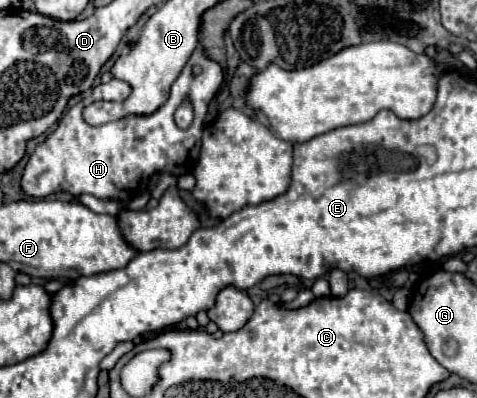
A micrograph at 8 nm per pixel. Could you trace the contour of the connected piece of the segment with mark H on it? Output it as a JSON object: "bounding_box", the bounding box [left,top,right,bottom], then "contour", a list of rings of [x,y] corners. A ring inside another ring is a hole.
{"bounding_box":[21,46,223,200],"contour":[[[199,46],[189,62],[185,64],[181,76],[175,80],[175,84],[171,86],[171,94],[167,98],[167,102],[163,106],[159,106],[153,114],[149,116],[135,116],[129,114],[121,120],[109,122],[109,124],[101,124],[101,126],[89,126],[85,124],[85,120],[81,118],[81,110],[95,102],[95,100],[113,100],[113,102],[123,102],[129,98],[131,94],[131,86],[127,82],[121,80],[111,80],[107,84],[99,84],[91,90],[89,96],[85,96],[83,100],[79,100],[75,106],[71,106],[67,110],[67,114],[59,120],[57,130],[53,130],[41,144],[37,144],[37,148],[33,150],[33,154],[29,156],[25,170],[23,170],[23,178],[21,178],[21,190],[27,196],[33,198],[47,198],[51,192],[69,192],[73,196],[81,196],[81,194],[91,194],[97,198],[111,198],[111,200],[133,200],[137,196],[141,196],[141,192],[147,190],[149,186],[149,178],[157,172],[165,172],[171,176],[183,176],[183,174],[191,174],[195,170],[195,162],[199,158],[199,146],[201,146],[201,136],[203,136],[203,120],[207,116],[207,106],[209,102],[215,98],[215,94],[219,92],[219,88],[223,86],[223,70],[217,62],[211,62],[211,58],[207,58],[203,54],[203,48]],[[193,66],[201,66],[203,72],[201,74],[193,74]],[[183,100],[189,100],[195,112],[195,120],[187,130],[177,128],[173,114],[175,110],[183,104]]]}

